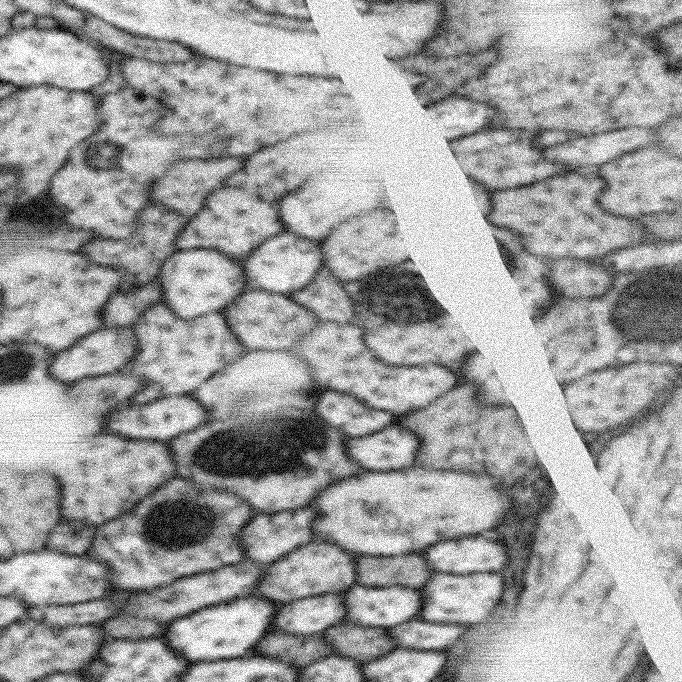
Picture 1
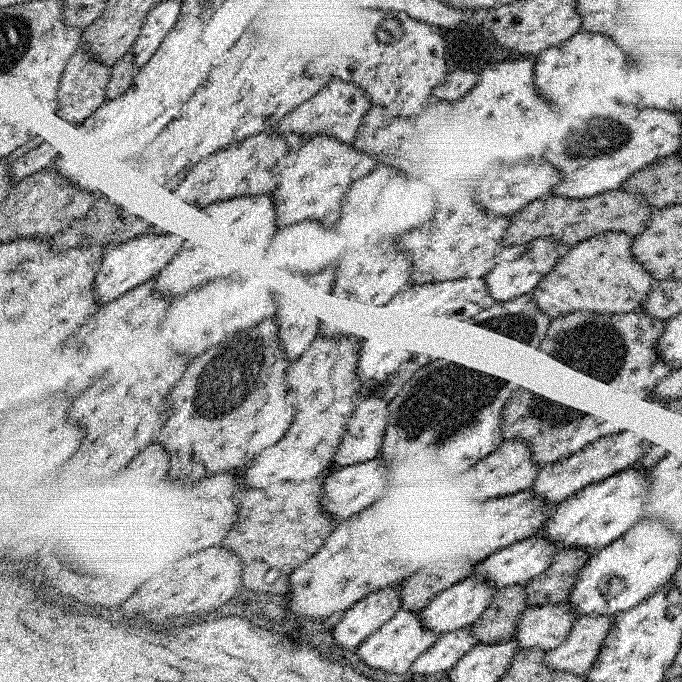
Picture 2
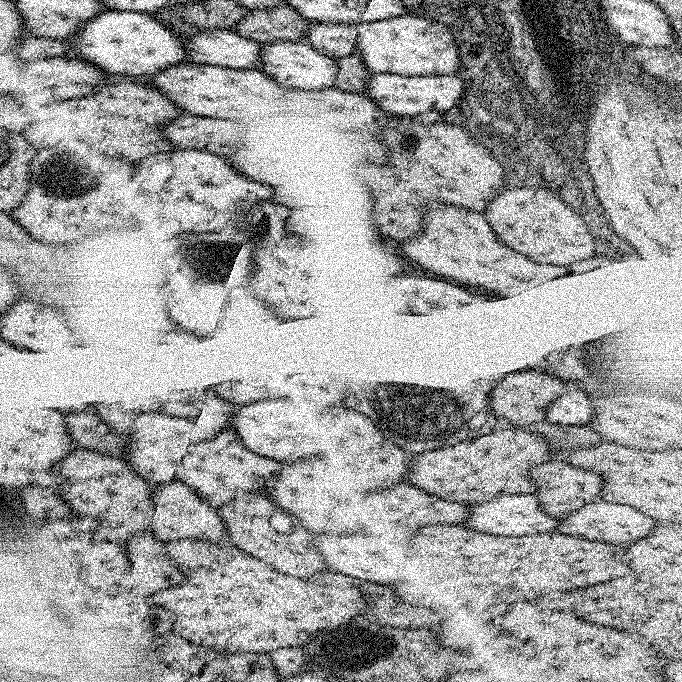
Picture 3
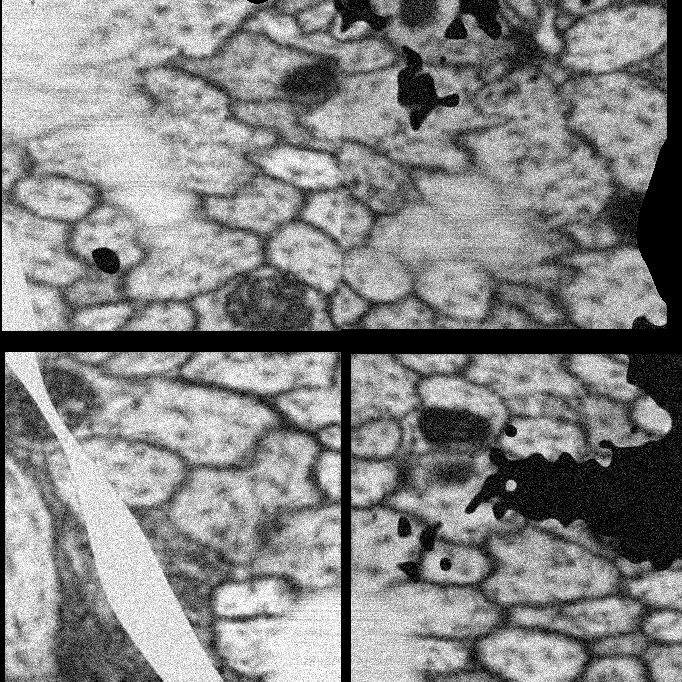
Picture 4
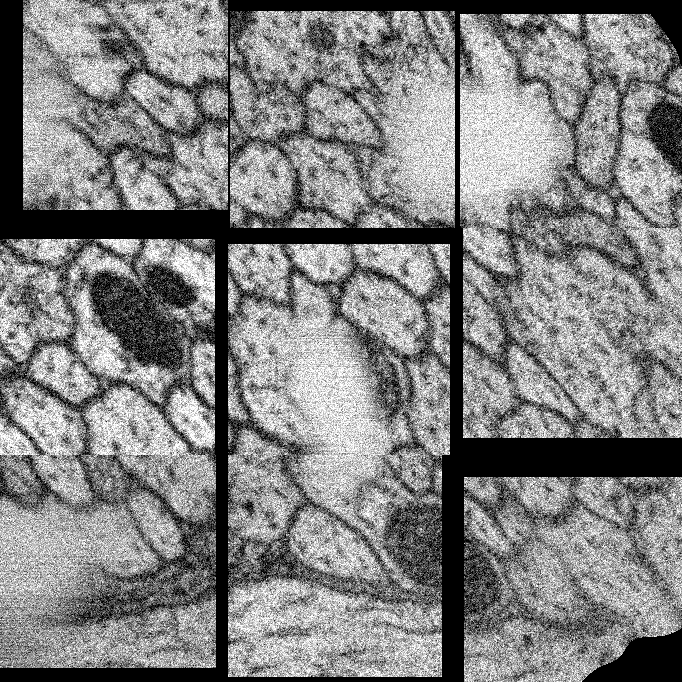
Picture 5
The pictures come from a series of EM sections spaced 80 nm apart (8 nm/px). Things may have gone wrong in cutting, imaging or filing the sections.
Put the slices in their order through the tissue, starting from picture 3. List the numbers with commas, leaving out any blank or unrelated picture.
3, 4, 5, 1, 2

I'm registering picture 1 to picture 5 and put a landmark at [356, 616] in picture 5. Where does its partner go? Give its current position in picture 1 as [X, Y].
[669, 412]

